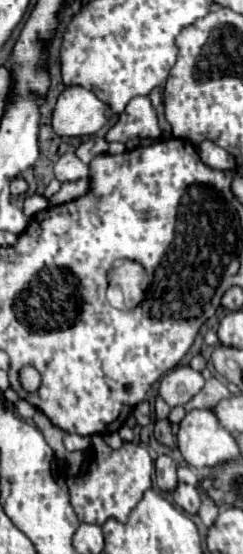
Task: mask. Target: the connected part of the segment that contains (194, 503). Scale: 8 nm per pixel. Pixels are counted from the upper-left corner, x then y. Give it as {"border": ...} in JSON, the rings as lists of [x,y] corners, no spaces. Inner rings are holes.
{"border":[[[180,483],[174,493],[172,493],[172,499],[176,505],[180,505],[186,513],[190,515],[196,515],[198,509],[200,509],[200,495],[196,491],[196,487],[192,485],[186,485],[186,483]]]}

